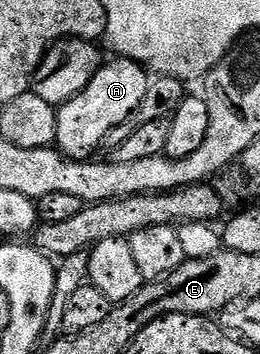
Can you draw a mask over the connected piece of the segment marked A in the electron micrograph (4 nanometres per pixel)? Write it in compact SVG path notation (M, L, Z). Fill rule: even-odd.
M120 57L106 62L95 73L81 94L57 108L56 150L69 159L85 161L98 146L104 144L107 133L119 125L130 122L136 116L139 105L147 93L151 79L140 63Z

